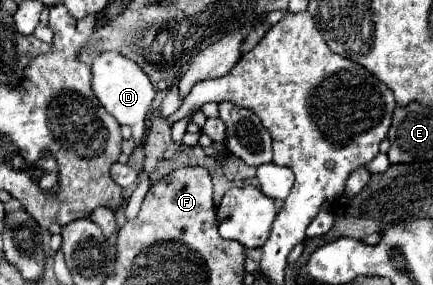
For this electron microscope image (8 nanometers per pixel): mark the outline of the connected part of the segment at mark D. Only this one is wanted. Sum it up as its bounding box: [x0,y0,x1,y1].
[93,52,155,140]

